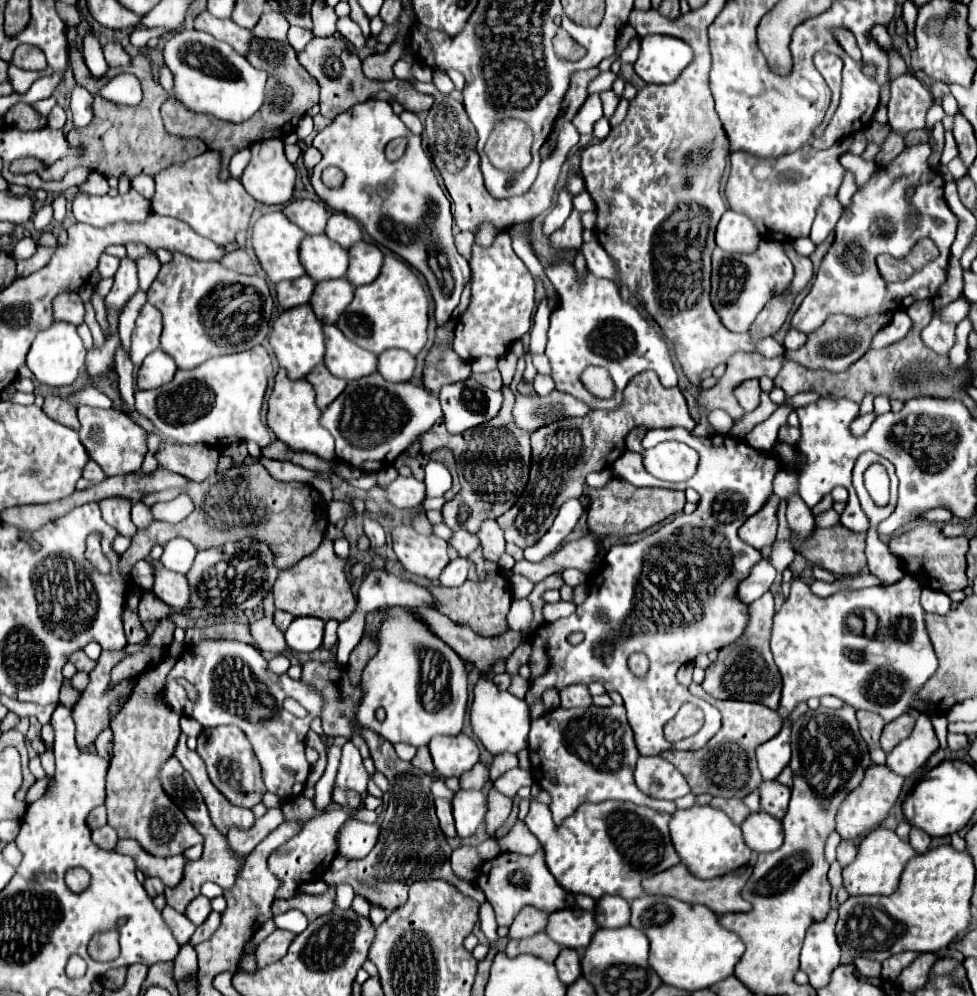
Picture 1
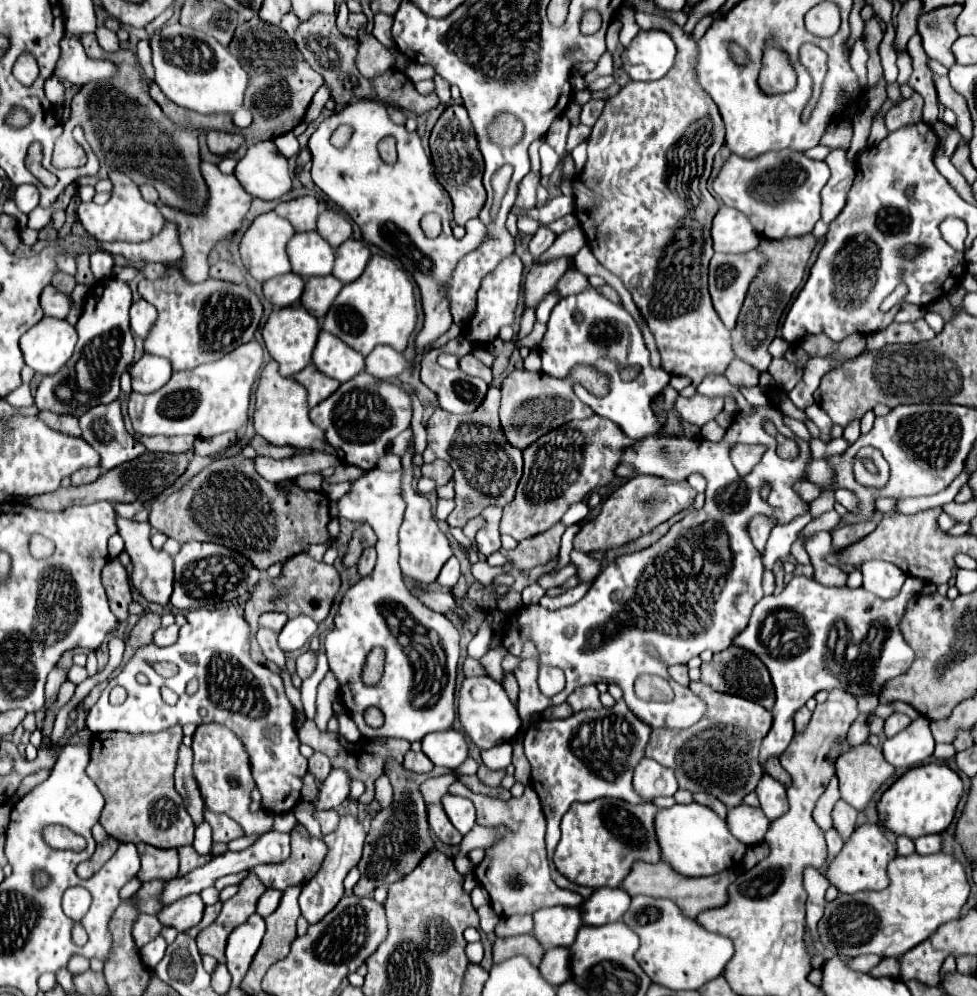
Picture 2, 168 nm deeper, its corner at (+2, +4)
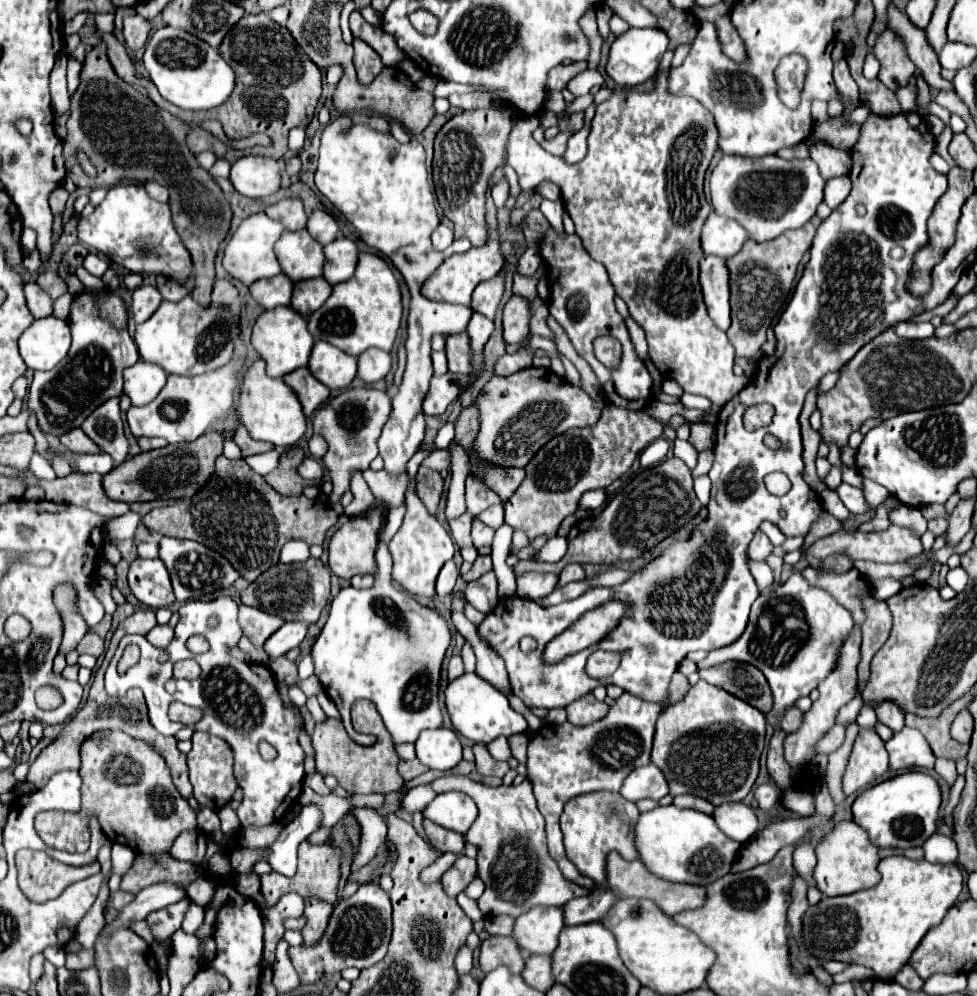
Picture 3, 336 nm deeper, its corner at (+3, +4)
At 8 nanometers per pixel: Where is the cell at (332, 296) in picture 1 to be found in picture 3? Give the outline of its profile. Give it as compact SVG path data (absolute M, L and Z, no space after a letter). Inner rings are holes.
M324 277L302 279L302 281L294 283L292 309L296 309L300 315L308 317L326 303L330 293L332 293L332 285Z

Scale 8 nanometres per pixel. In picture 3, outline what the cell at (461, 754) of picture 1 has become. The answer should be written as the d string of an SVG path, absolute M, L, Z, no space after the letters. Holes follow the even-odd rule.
M452 729L422 731L416 741L416 757L430 769L448 771L462 761L462 745Z

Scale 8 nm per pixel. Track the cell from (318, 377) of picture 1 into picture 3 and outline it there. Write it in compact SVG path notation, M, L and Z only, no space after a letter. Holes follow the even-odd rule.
M302 367L302 369L296 369L288 375L284 375L284 381L294 389L294 393L298 395L302 407L304 407L304 413L306 417L312 415L312 411L322 405L328 397L330 397L330 389L320 383L308 367Z

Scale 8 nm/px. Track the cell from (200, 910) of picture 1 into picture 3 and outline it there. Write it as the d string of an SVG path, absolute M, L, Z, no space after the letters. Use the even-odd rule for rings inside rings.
M186 897L184 901L178 901L176 905L170 905L168 909L162 909L162 911L156 911L156 913L150 913L148 915L146 921L148 921L148 925L150 925L156 941L170 939L172 933L180 929L190 903L192 901Z

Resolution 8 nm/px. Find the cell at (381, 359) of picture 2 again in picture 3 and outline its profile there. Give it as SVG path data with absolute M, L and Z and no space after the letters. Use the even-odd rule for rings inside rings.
M376 347L366 349L358 357L358 377L364 383L376 383L388 375L392 367L392 357L386 351L380 351Z

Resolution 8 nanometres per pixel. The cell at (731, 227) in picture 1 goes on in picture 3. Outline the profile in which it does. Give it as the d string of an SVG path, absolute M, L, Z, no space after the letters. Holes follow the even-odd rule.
M710 213L704 229L702 229L702 249L706 255L718 255L718 257L734 257L742 245L748 241L746 229L728 217L722 217L718 213Z

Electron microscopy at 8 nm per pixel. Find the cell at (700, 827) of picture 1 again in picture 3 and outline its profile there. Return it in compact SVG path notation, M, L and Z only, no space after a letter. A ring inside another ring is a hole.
M668 805L640 815L636 823L636 847L640 849L642 863L658 877L674 883L710 885L730 871L740 843L726 837L710 815L696 809Z

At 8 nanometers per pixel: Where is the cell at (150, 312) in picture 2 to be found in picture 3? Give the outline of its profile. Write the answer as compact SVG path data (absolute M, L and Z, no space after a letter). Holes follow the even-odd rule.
M144 283L140 285L134 293L132 293L132 319L138 323L144 323L146 319L152 317L152 313L158 309L162 301L162 295L158 293L158 289L150 283Z

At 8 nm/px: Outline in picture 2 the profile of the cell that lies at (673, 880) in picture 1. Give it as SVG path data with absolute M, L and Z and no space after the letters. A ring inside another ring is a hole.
M637 861L637 865L633 865L633 869L629 871L629 877L625 877L625 881L621 883L621 889L625 889L631 897L651 895L651 897L671 899L683 909L683 913L687 917L697 917L705 909L721 907L727 903L727 887L731 881L735 881L735 877L737 877L735 873L737 871L727 869L717 875L711 875L711 877L683 877L683 875L675 873L665 861L659 861L659 863Z

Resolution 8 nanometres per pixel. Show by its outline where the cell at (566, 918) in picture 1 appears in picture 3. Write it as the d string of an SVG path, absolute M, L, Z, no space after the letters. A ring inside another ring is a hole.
M538 905L516 919L514 937L526 955L552 955L564 929L564 911L560 907Z

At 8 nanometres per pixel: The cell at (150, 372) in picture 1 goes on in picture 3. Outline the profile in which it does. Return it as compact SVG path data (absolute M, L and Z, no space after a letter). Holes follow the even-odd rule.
M140 359L136 365L124 369L124 393L132 405L146 405L162 391L166 379L168 373L164 373L160 365Z

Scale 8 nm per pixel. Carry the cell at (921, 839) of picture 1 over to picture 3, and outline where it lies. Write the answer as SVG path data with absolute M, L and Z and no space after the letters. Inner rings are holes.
M934 833L924 845L924 859L934 861L934 863L954 863L958 857L958 849L956 843L940 833Z

